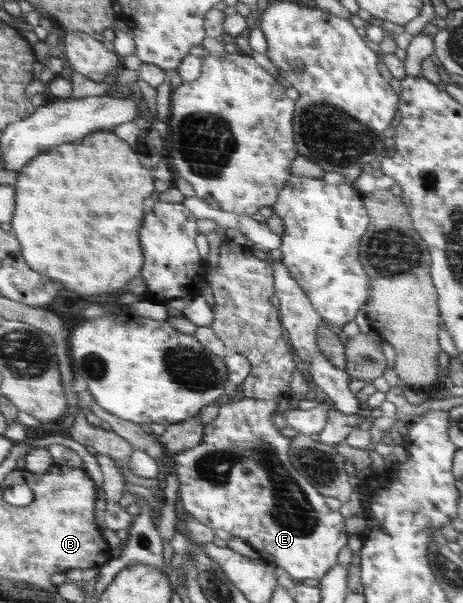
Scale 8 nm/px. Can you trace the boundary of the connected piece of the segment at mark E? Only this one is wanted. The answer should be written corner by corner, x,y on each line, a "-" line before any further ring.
239,395
234,400
220,405
219,413
214,421
208,423
204,427
203,437
197,445
185,450
184,452
175,453
169,460
169,472
175,472
178,477
178,503
179,507
188,512
197,522
204,524
207,528
212,530
222,529
228,534
238,536
242,538
244,542
248,543
256,552
260,553
261,559
266,563
272,563
279,568
282,568
288,572
288,575
299,580
304,578
314,578
314,580
320,580
330,572
330,568
336,566
336,558
338,558
338,552
342,550
342,546
346,546
348,542
348,532
344,528
344,516
339,511
330,510
326,506
326,498
316,490
297,470
294,470
292,461
290,460
289,450
291,438
286,437
278,431
279,428
274,428
272,424
272,412
276,410
276,404
282,401
284,398
246,398

